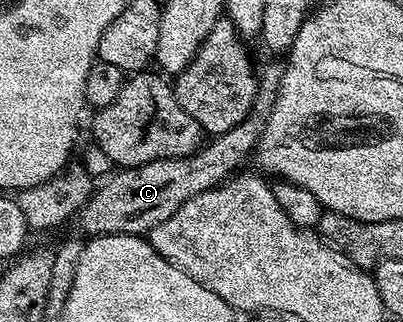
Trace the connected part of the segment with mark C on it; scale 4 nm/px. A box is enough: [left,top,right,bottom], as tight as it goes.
[77,58,287,237]

